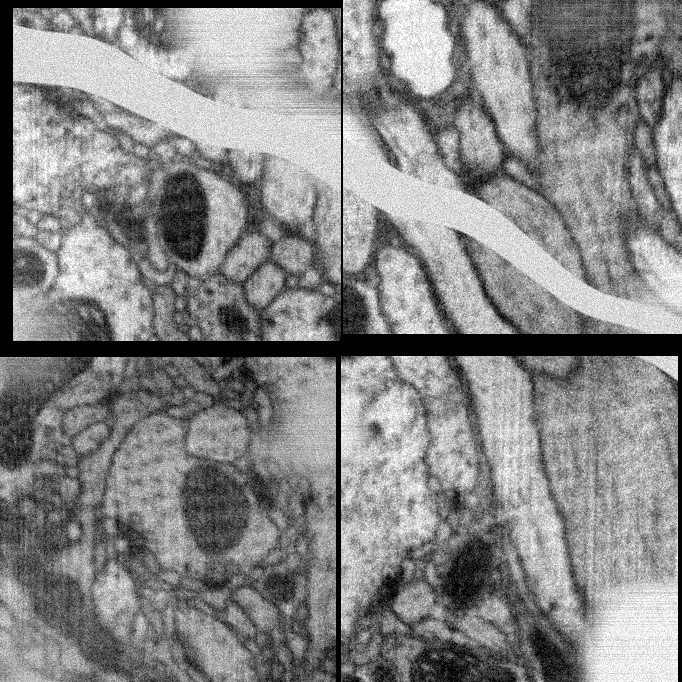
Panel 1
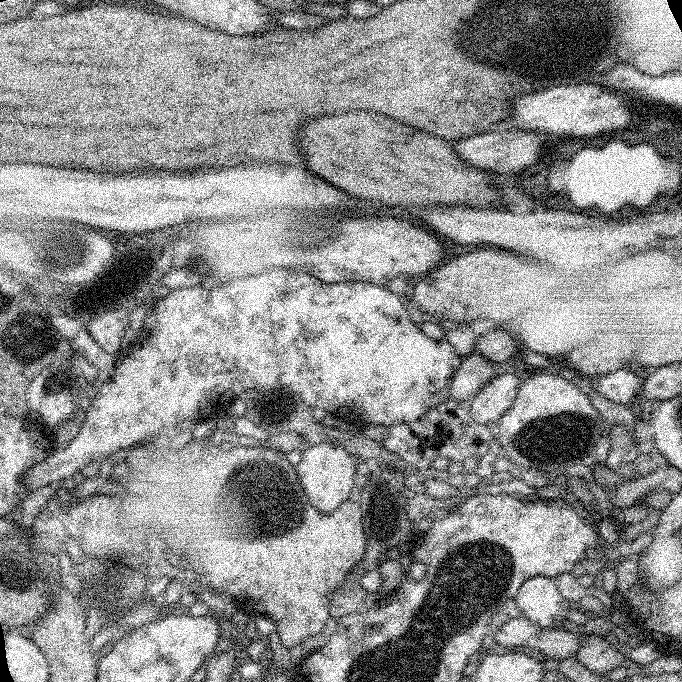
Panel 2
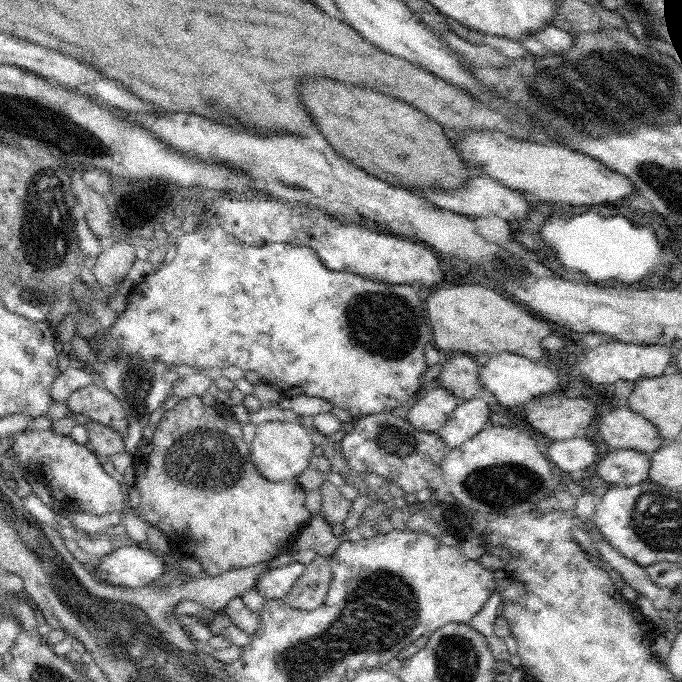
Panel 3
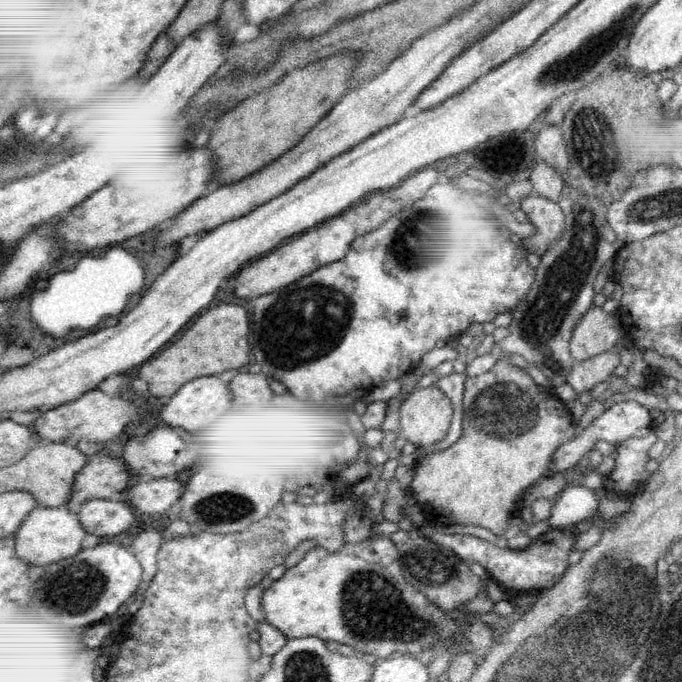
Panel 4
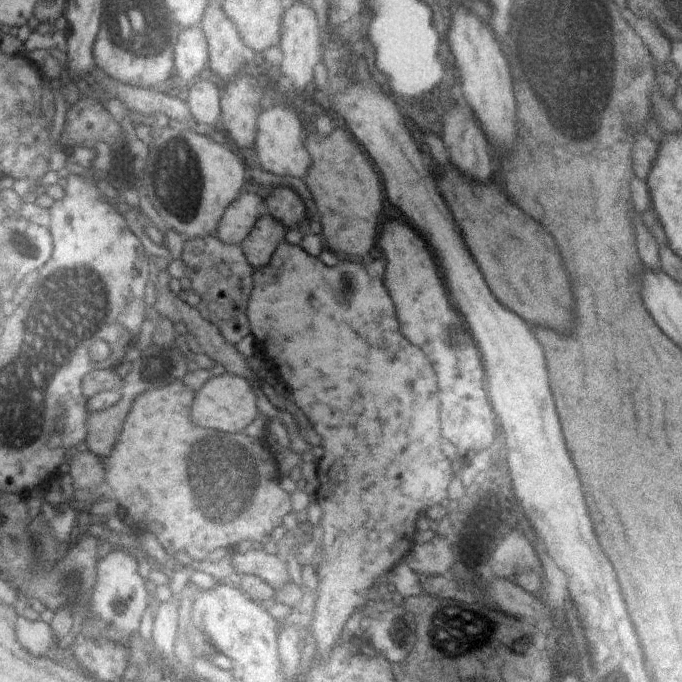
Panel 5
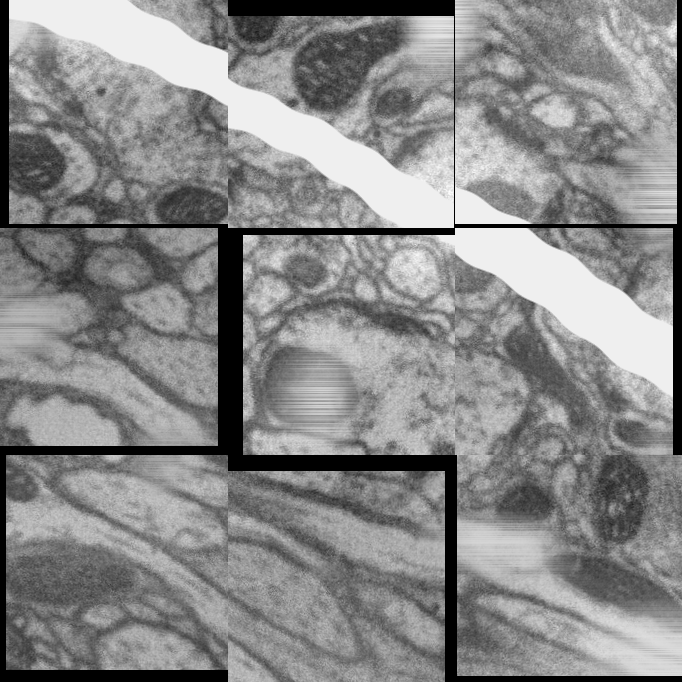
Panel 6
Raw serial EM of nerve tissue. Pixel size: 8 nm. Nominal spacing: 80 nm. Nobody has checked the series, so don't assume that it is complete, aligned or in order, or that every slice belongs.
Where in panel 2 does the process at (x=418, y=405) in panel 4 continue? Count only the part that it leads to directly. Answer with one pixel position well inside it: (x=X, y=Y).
(x=326, y=473)

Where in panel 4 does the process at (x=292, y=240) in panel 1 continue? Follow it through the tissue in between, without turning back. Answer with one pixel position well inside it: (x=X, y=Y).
(x=250, y=394)

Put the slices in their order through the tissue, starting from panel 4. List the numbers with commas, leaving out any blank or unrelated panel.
4, 6, 3, 1, 5, 2

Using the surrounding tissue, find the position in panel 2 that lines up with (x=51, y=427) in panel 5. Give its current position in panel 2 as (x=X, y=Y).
(x=362, y=642)

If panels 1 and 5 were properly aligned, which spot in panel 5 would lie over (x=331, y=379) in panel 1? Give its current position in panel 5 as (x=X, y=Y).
(x=345, y=346)

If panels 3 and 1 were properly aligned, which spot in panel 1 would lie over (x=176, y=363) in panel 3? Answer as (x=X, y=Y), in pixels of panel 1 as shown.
(x=311, y=545)

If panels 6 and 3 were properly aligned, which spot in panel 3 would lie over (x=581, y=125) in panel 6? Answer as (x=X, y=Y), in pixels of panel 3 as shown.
(x=117, y=549)

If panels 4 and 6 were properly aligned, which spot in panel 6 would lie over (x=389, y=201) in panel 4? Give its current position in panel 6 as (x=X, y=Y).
(x=393, y=506)

